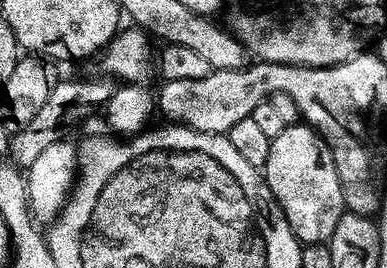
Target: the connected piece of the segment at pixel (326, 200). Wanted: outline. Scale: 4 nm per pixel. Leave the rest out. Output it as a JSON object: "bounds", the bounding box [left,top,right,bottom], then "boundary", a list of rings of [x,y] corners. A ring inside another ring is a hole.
{"bounds":[265,123,345,245],"boundary":[[[306,123],[289,124],[269,146],[265,179],[300,245],[327,244],[345,211],[333,154]]]}

